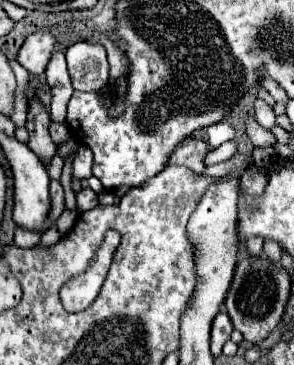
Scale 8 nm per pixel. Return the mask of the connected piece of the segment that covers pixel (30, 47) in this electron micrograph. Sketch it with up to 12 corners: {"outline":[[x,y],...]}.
{"outline":[[34,32],[18,52],[18,62],[32,74],[42,74],[56,38]]}

